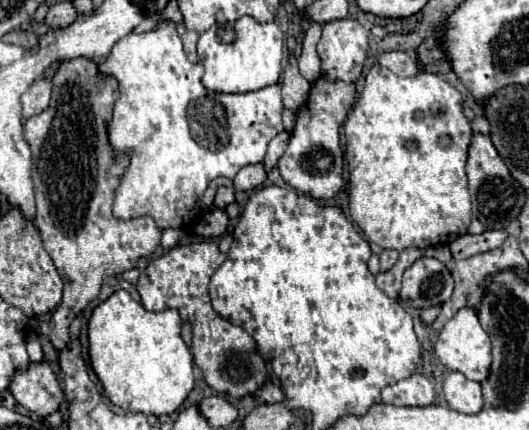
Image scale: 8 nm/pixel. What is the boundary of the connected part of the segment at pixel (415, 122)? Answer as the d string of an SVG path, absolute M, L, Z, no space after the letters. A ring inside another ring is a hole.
M374 65L366 75L360 99L348 113L344 135L350 169L350 215L370 241L382 249L418 247L424 251L432 245L448 245L468 231L472 209L464 165L472 129L462 113L462 95L450 83L426 71L402 79L390 69Z

